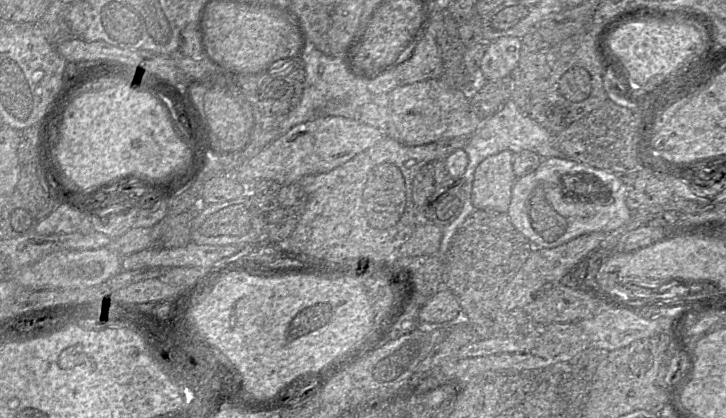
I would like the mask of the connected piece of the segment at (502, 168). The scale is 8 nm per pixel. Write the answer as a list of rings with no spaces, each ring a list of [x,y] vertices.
[[[505,150],[489,156],[478,165],[472,186],[475,209],[507,213],[517,180],[513,170],[514,155]]]

